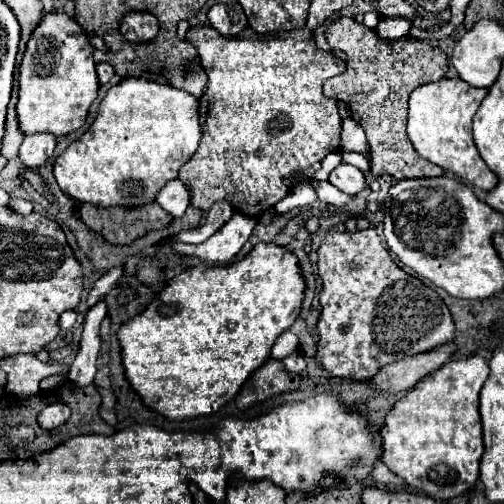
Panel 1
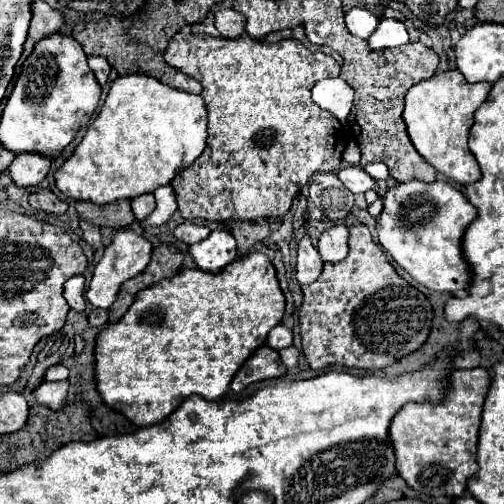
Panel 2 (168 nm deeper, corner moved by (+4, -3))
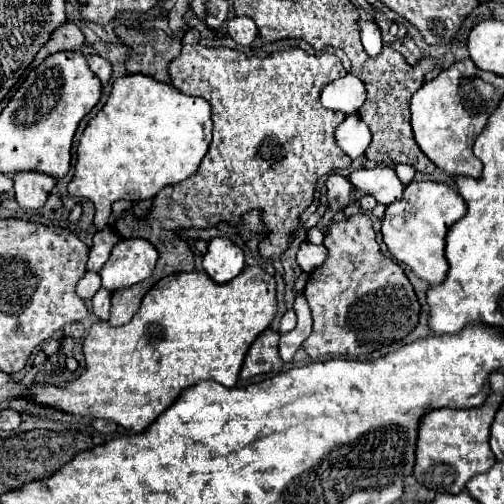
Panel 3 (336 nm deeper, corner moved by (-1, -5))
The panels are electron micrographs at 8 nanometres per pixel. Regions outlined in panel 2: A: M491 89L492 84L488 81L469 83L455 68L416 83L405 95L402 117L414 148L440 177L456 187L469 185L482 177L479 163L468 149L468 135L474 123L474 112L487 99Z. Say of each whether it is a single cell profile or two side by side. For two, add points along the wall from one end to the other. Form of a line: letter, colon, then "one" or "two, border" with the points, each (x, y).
A: one

